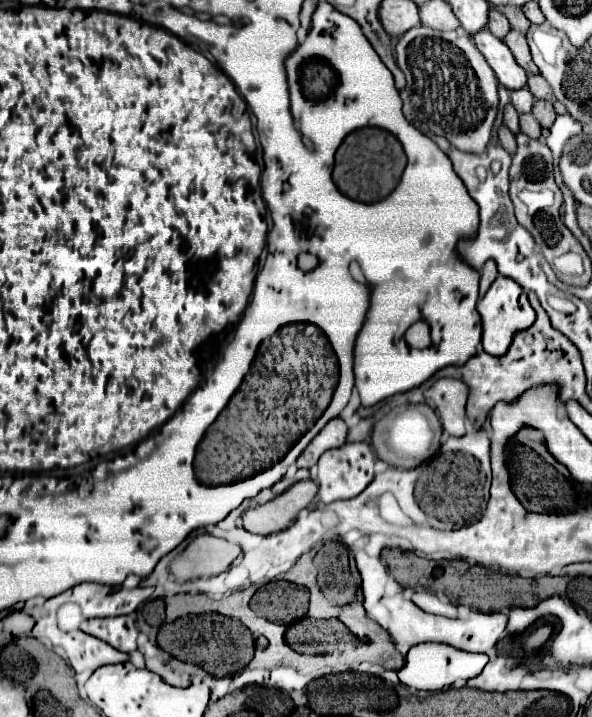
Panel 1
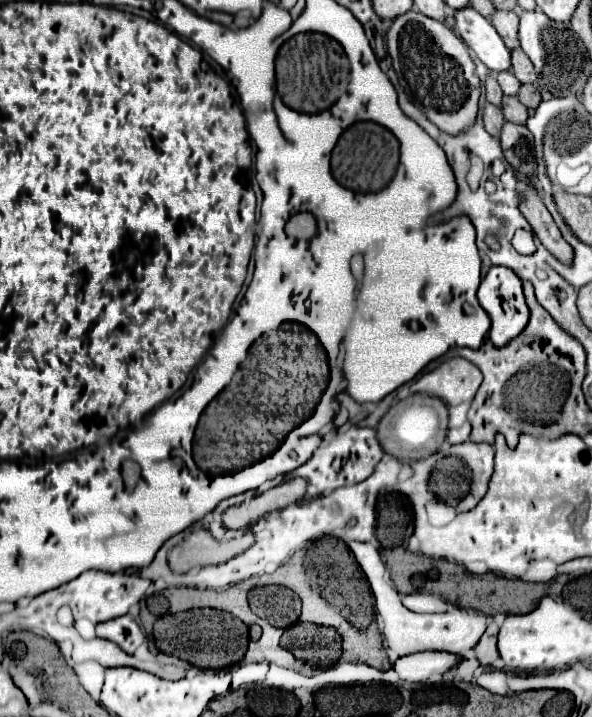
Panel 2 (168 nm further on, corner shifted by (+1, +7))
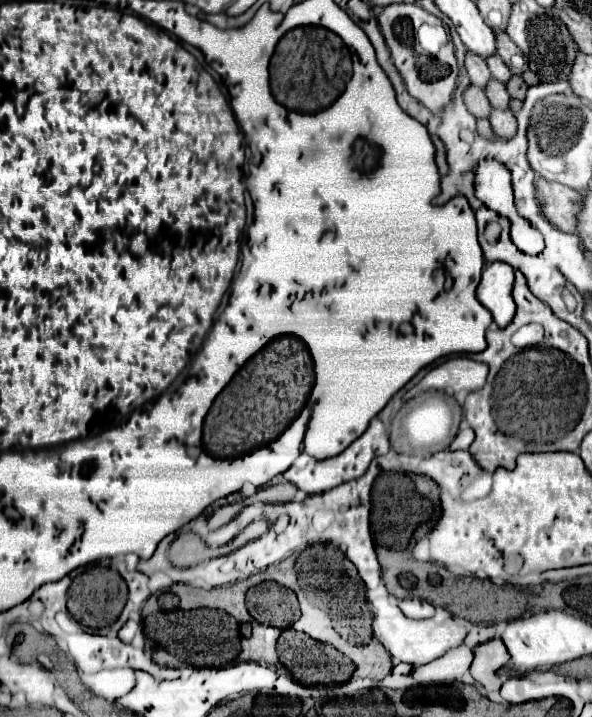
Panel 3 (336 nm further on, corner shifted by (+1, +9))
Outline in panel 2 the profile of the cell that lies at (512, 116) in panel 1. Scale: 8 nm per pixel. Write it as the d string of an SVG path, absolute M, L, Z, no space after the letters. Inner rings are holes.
M490 72L490 74L488 74L488 78L486 78L484 86L486 86L486 100L488 100L490 104L500 106L502 90L500 90L500 86L498 86L498 82L496 82L496 74L494 74L494 72Z

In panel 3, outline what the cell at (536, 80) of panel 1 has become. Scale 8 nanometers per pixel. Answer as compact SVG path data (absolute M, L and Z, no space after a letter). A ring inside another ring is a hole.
M496 32L496 44L498 44L498 56L508 64L510 62L510 58L512 56L516 56L516 54L522 54L520 50L518 50L518 46L508 38L508 34L498 34Z

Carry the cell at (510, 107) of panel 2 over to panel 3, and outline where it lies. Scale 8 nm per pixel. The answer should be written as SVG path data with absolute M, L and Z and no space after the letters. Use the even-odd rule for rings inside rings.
M494 78L488 82L488 86L486 86L486 96L488 96L488 100L490 100L490 104L492 104L492 108L498 108L498 110L508 110L510 108L510 94L508 94L508 90L506 90L506 86L504 84L500 84L500 82L496 82Z

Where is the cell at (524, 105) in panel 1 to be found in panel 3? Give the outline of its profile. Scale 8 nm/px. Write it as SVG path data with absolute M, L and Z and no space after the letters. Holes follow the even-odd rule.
M490 56L486 62L488 62L488 68L490 68L492 76L494 76L498 82L506 84L506 82L512 78L512 74L510 74L508 66L502 62L502 58L498 58L498 56Z

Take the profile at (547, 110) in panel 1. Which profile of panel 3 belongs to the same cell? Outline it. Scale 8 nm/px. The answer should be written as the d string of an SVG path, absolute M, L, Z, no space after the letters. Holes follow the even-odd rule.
M512 76L512 78L508 80L506 88L508 88L508 94L510 94L512 98L518 98L518 100L524 100L524 98L526 98L528 86L526 86L526 82L524 82L520 76Z

